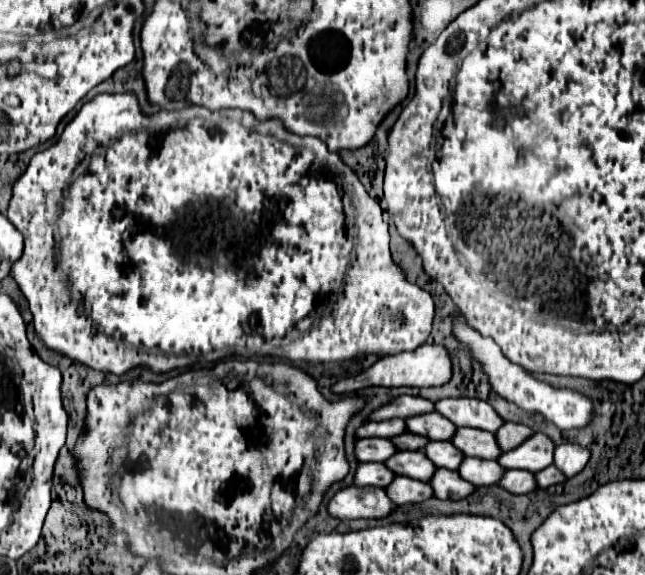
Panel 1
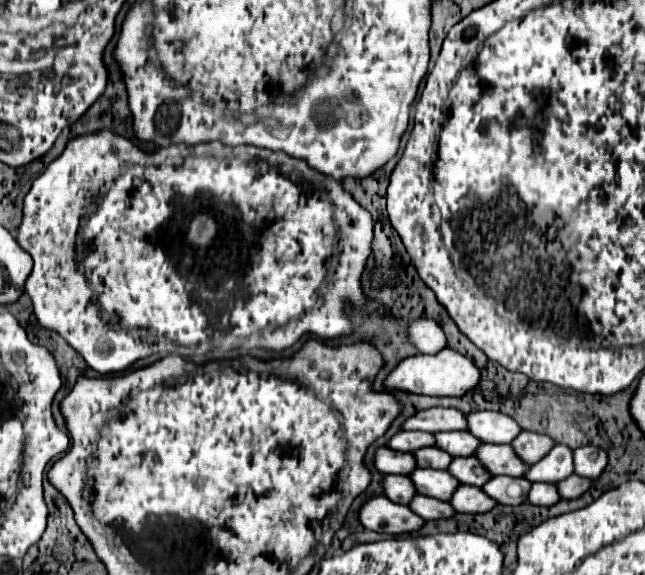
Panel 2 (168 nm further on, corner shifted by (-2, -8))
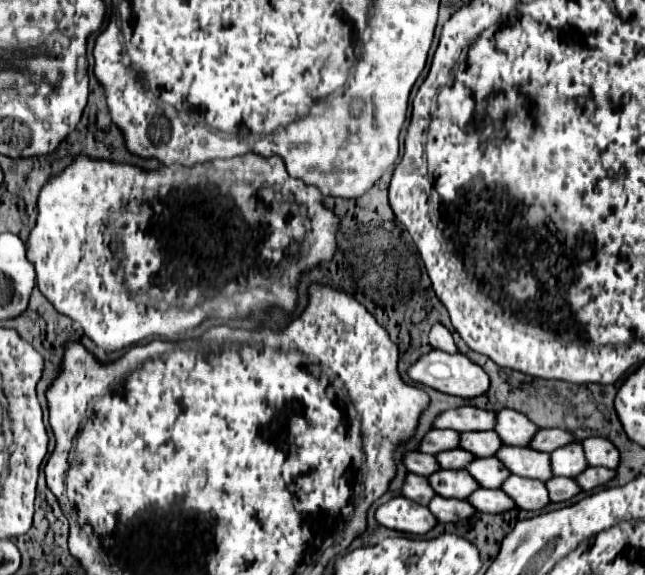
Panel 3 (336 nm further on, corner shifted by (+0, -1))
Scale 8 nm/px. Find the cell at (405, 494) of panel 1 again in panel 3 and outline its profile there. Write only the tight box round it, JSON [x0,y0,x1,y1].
[429,495,475,523]

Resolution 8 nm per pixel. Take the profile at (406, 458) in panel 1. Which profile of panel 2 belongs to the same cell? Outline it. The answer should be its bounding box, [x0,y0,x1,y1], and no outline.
[411,468,459,500]

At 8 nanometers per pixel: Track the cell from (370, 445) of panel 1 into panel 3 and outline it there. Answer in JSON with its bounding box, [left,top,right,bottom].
[403,451,439,475]

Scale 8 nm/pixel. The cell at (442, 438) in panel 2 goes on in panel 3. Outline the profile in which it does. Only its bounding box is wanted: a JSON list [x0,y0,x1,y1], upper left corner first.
[459,431,501,457]

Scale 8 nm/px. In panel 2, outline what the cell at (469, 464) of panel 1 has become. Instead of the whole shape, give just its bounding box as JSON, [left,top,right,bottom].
[483,476,531,506]

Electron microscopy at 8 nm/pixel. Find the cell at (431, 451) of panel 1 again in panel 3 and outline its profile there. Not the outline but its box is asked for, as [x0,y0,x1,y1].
[465,457,511,489]

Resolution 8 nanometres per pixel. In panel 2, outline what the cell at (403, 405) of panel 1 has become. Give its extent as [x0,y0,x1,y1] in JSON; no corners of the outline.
[403,408,467,432]

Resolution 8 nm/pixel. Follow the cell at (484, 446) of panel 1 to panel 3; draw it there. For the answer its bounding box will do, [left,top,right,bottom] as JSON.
[495,445,553,481]

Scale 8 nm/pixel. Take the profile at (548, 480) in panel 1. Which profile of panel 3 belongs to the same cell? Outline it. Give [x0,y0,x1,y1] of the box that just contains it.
[577,467,613,491]

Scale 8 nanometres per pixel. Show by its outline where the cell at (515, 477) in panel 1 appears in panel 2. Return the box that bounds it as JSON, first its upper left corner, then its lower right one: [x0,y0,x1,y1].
[529,484,561,506]

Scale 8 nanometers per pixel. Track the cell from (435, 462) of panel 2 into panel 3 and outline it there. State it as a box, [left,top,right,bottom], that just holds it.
[435,449,473,469]

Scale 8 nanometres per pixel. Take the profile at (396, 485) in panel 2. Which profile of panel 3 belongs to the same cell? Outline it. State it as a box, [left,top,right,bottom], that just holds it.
[401,473,435,505]

